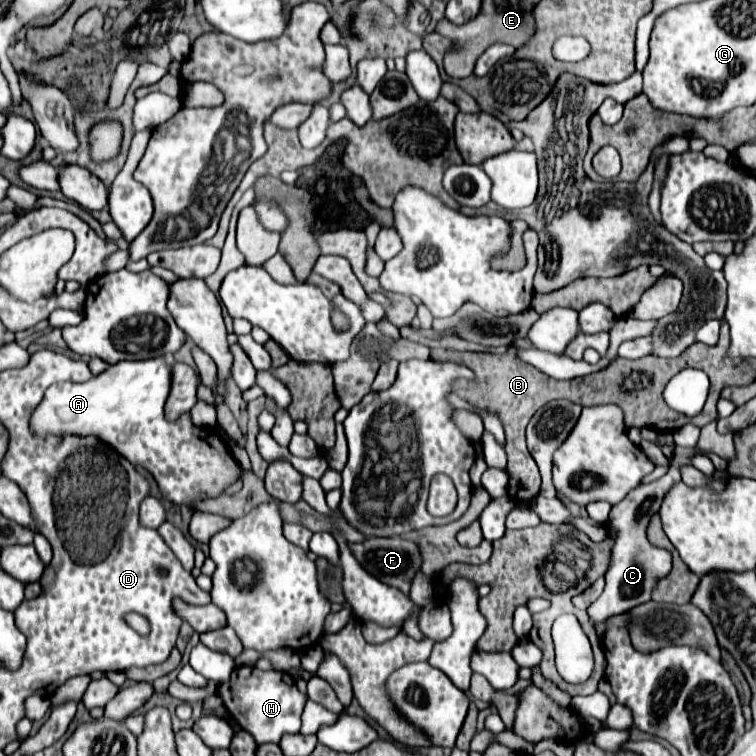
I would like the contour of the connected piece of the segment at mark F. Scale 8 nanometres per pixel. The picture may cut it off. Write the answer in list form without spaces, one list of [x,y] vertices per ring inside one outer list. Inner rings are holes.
[[[370,538],[358,544],[350,544],[354,556],[358,558],[358,562],[380,582],[398,588],[400,592],[404,592],[406,596],[410,594],[410,586],[414,576],[422,570],[422,554],[420,548],[404,538]]]

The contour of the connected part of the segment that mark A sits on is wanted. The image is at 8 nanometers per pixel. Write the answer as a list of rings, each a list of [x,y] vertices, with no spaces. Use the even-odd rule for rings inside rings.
[[[170,356],[120,361],[84,384],[54,384],[34,410],[30,426],[36,434],[98,436],[132,464],[144,466],[156,478],[162,496],[170,502],[190,506],[198,496],[218,496],[226,486],[238,480],[242,468],[232,458],[216,428],[209,432],[205,430],[209,427],[194,427],[190,413],[185,429],[166,422],[164,404],[172,386],[172,364],[174,360]]]

